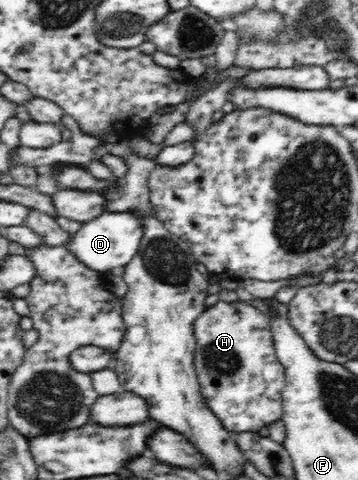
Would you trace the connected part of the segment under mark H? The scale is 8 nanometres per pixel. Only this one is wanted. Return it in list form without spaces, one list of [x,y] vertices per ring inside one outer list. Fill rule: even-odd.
[[[218,301],[213,306],[207,307],[195,320],[194,335],[196,338],[194,365],[199,390],[207,406],[232,435],[236,433],[256,434],[263,426],[269,426],[273,421],[282,420],[281,392],[285,388],[285,373],[276,355],[269,315],[246,304],[245,301],[230,303]]]

